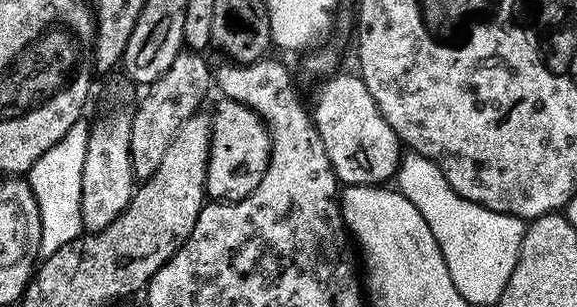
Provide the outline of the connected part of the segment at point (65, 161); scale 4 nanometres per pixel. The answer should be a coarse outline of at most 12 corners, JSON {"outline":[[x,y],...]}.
{"outline":[[76,121],[29,168],[42,254],[81,236],[90,126]]}

